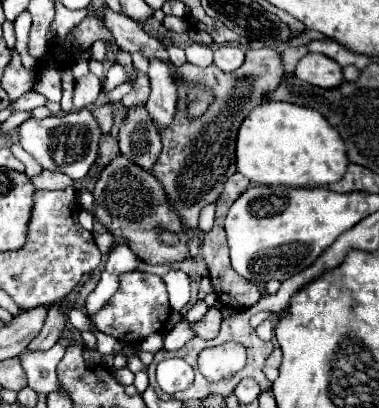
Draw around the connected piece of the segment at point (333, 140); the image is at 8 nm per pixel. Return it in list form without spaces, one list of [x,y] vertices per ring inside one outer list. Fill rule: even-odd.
[[[264,102],[246,116],[238,132],[236,166],[252,184],[282,184],[292,188],[328,186],[344,178],[348,164],[344,140],[340,140],[340,134],[314,108]]]

